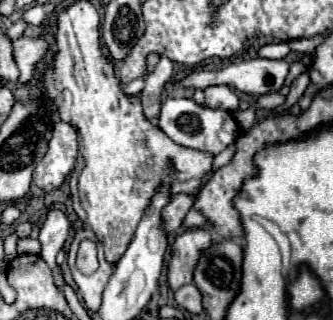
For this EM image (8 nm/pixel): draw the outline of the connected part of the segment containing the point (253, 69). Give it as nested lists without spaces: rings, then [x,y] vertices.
[[[291,51],[285,59],[251,59],[251,61],[241,61],[241,63],[231,63],[225,69],[195,69],[191,73],[187,73],[179,83],[175,83],[175,87],[195,87],[195,89],[205,89],[209,85],[229,85],[233,89],[239,89],[243,93],[249,95],[265,95],[265,93],[273,93],[279,91],[289,67],[293,61],[303,61],[305,65],[311,65],[315,59],[315,53],[307,53],[307,55],[299,55],[295,51]]]

